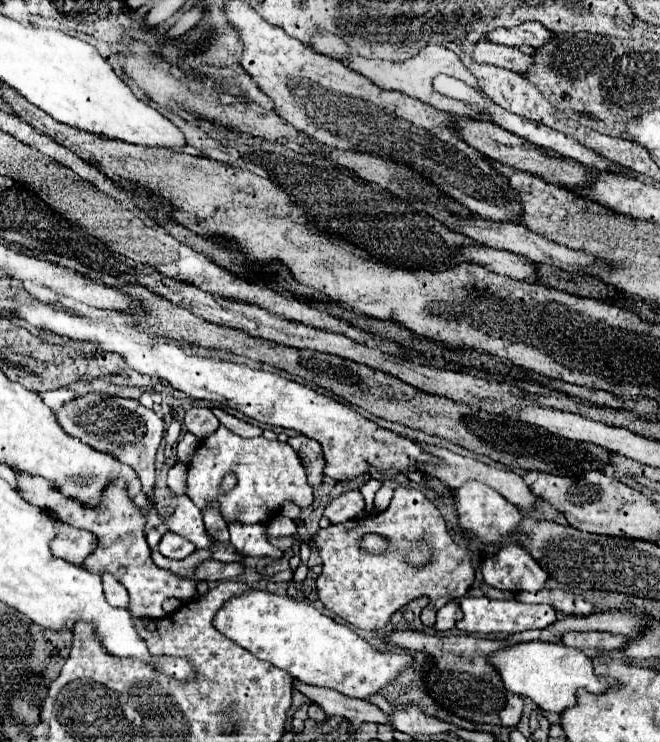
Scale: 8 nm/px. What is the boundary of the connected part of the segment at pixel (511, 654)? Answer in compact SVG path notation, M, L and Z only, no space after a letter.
M522 642L500 648L488 656L488 662L496 668L502 678L506 690L532 698L542 710L564 712L566 708L576 704L576 690L586 688L594 694L606 692L606 688L618 688L616 680L600 678L594 674L594 666L590 656L576 648L568 648L564 644L546 644L546 642Z

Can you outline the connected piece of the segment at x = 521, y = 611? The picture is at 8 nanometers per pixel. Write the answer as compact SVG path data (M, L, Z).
M466 596L460 600L460 606L464 612L464 618L456 624L456 628L462 632L516 634L516 632L524 632L524 630L532 630L532 628L546 628L556 620L554 608L550 608L546 604L524 604L518 600L490 600L486 596L482 596L482 598Z

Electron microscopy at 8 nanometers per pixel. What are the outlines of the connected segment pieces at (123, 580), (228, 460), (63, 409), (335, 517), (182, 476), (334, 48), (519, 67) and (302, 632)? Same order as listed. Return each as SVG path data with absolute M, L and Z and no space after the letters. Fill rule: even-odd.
M14 470L14 474L18 480L16 492L22 500L60 516L62 522L68 522L76 528L86 528L86 530L96 534L98 546L84 560L82 568L86 568L88 572L94 572L94 574L104 574L104 572L112 574L128 590L130 610L138 618L154 618L154 620L162 618L162 616L166 616L162 610L162 602L166 598L178 598L180 602L190 602L196 598L198 582L234 580L244 572L242 564L224 564L224 562L214 562L214 560L204 560L192 578L188 578L188 576L182 578L170 570L158 568L150 558L150 548L148 548L146 534L144 534L144 526L146 526L148 516L134 504L134 500L126 492L124 482L110 484L102 492L100 504L92 508L92 506L86 506L74 498L64 496L62 492L56 490L56 486L52 482L40 478L40 476L32 476L32 474L26 474L20 470Z
M224 426L198 444L188 470L188 496L200 510L216 500L226 522L246 524L270 520L270 514L280 512L286 500L296 502L300 508L312 504L312 488L306 484L304 466L288 442L266 440L264 436L242 438ZM226 474L234 474L238 480L232 490L222 492L220 484Z
M86 394L76 400L66 402L58 410L52 410L62 430L82 440L86 446L108 452L116 460L132 466L142 482L142 492L152 498L154 496L154 484L156 484L156 450L164 436L164 420L150 408L144 408L138 400L130 398L118 398L118 396L106 396L106 394Z
M346 490L324 508L324 516L330 518L332 524L340 524L356 518L358 514L362 514L362 510L364 510L364 498L360 490Z
M180 462L168 472L167 483L176 494L186 494L186 468Z
M318 32L314 38L312 38L312 48L324 56L330 56L334 60L346 60L352 56L352 50L348 48L348 44L336 36L336 34L330 34L330 32Z
M480 42L474 50L474 60L512 70L516 74L528 74L530 66L534 64L534 58L530 54L524 54L518 48L510 48L494 42Z
M252 588L240 596L228 598L214 616L214 628L256 658L286 670L292 678L304 684L334 688L350 698L376 694L392 682L402 668L412 664L412 658L406 654L372 650L354 630L324 616L314 606L266 590Z

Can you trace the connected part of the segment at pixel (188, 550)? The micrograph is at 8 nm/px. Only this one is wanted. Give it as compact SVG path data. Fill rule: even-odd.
M166 532L166 534L162 536L158 548L160 548L160 554L162 554L164 558L170 558L170 560L188 558L188 556L196 550L196 546L194 546L190 540L186 540L184 536L178 536L178 534L174 534L174 532Z

